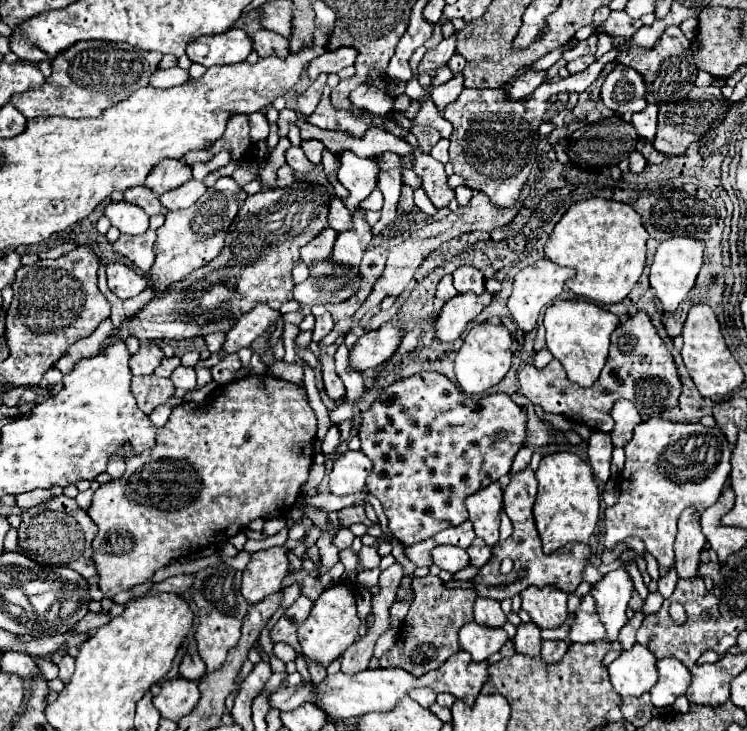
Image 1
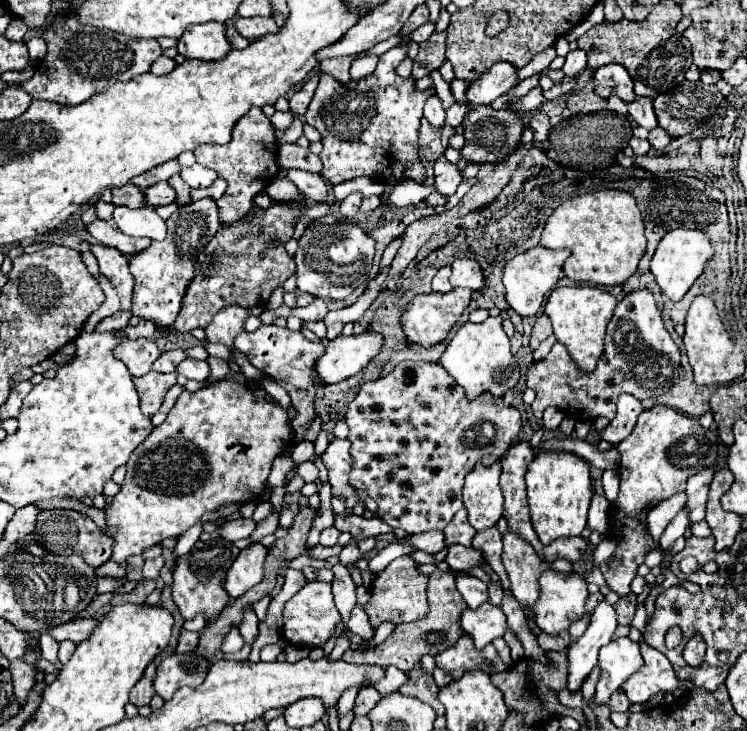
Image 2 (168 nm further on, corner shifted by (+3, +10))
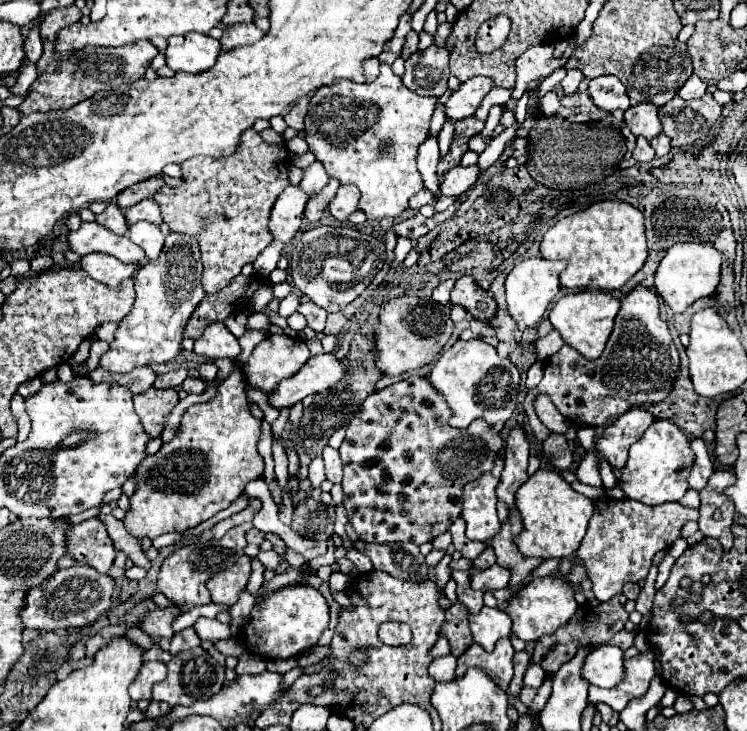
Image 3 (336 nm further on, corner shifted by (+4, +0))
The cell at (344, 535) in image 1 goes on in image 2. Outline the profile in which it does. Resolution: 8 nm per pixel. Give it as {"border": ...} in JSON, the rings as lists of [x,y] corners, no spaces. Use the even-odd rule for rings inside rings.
{"border":[[[335,526],[325,528],[325,530],[321,532],[321,540],[319,540],[319,544],[323,544],[323,546],[335,546],[337,540],[339,540],[339,536],[341,536],[341,532],[335,530]]]}

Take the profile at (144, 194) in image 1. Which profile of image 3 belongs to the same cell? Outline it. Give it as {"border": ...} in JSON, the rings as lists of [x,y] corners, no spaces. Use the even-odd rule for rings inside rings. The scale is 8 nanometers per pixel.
{"border":[[[108,204],[108,208],[96,216],[96,222],[102,224],[104,228],[110,228],[110,232],[114,232],[114,234],[126,234],[126,230],[128,230],[126,218],[116,204]]]}

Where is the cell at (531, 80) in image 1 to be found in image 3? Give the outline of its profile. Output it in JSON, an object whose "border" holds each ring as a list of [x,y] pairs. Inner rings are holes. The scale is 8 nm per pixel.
{"border":[[[476,76],[476,78],[462,82],[460,90],[450,94],[450,100],[446,100],[446,104],[444,104],[446,118],[462,120],[462,118],[472,116],[476,112],[476,108],[480,106],[482,98],[490,90],[492,90],[492,80],[488,80],[484,76]]]}

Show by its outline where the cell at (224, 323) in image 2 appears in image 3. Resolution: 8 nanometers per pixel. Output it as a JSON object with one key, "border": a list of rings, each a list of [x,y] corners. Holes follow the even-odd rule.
{"border":[[[216,322],[216,324],[210,324],[204,330],[204,334],[196,340],[194,352],[198,356],[212,358],[212,360],[236,358],[240,352],[240,346],[238,346],[238,340],[234,338],[234,334],[222,322]]]}

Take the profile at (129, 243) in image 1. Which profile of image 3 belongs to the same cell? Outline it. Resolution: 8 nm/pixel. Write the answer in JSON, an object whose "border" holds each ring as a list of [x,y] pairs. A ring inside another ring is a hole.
{"border":[[[82,222],[76,232],[68,232],[68,246],[72,252],[86,256],[92,252],[104,252],[116,256],[122,262],[144,262],[146,254],[126,234],[118,236],[102,228],[96,222]]]}

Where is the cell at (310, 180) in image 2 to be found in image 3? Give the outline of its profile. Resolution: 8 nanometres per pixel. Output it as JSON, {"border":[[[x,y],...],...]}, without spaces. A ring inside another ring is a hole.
{"border":[[[316,160],[314,164],[310,164],[308,168],[304,168],[304,174],[302,174],[302,182],[300,182],[300,188],[306,192],[306,194],[314,194],[314,192],[320,192],[328,182],[328,174],[326,170],[322,168],[322,164]]]}

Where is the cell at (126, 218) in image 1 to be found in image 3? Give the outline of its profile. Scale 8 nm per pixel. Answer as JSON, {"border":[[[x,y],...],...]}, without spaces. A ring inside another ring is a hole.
{"border":[[[136,222],[130,230],[128,230],[128,236],[134,244],[138,244],[146,256],[150,260],[156,260],[162,252],[162,246],[164,246],[164,234],[160,232],[158,226],[150,224],[150,222]]]}

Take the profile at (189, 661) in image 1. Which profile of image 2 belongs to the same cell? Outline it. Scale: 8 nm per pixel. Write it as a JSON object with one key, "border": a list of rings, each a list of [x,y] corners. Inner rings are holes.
{"border":[[[183,630],[181,636],[179,636],[179,646],[177,646],[177,652],[179,654],[187,654],[187,652],[193,652],[199,644],[199,632],[187,632]]]}

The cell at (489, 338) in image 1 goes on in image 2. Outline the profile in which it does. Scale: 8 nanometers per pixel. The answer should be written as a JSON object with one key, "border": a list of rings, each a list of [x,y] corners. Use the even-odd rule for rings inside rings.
{"border":[[[489,316],[481,324],[473,324],[473,322],[463,324],[457,330],[457,334],[451,338],[439,364],[455,378],[459,386],[465,388],[469,400],[475,400],[483,392],[491,392],[493,396],[503,396],[507,390],[515,388],[515,384],[521,378],[521,370],[513,360],[511,344],[503,330],[501,316]]]}

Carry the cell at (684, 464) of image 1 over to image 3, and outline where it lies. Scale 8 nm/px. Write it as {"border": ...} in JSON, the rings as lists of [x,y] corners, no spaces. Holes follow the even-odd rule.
{"border":[[[656,420],[642,438],[630,448],[628,464],[622,468],[620,488],[632,500],[648,506],[658,506],[662,502],[678,502],[688,490],[688,474],[694,462],[694,454],[688,446],[688,438],[670,420]]]}

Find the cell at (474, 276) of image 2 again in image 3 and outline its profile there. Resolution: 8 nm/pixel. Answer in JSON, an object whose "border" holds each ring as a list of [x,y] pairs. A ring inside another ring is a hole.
{"border":[[[462,276],[460,280],[456,280],[450,300],[452,304],[460,304],[480,322],[490,322],[496,314],[496,300],[486,290],[476,286],[470,276]]]}

